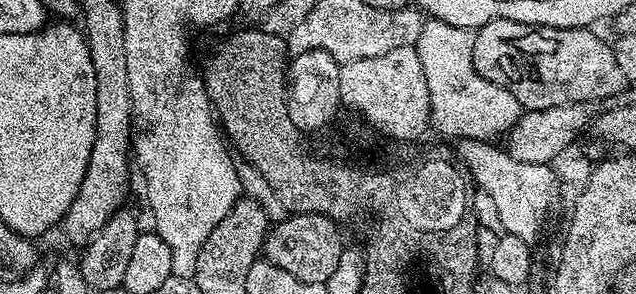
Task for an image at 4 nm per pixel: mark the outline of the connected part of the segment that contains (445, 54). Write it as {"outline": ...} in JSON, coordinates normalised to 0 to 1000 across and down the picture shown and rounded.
{"outline":[[[682,68],[667,71],[662,122],[654,136],[651,163],[656,190],[662,190],[662,231],[668,231],[668,286],[675,286],[675,367],[678,371],[679,446],[690,456],[715,456],[722,469],[758,469],[778,476],[796,459],[805,429],[825,381],[822,361],[794,299],[763,272],[744,231],[745,112],[731,95],[708,88]]]}

